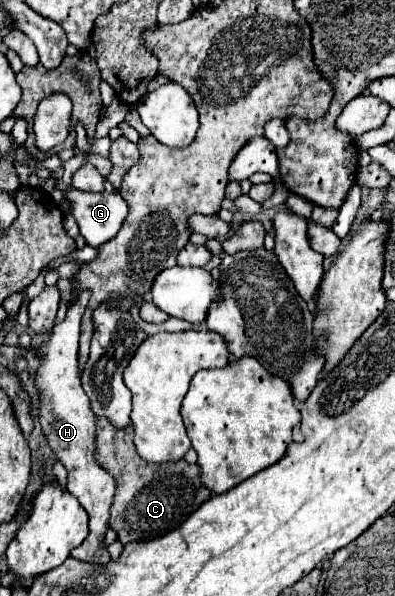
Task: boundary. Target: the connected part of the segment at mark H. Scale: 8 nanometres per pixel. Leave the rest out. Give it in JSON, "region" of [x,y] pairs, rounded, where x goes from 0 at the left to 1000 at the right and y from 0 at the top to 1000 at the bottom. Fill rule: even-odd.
{"region":[[[213,488],[172,515],[167,535],[132,552],[122,576],[101,579],[101,616],[91,646],[101,653],[101,713],[116,733],[116,743],[142,760],[147,773],[172,790],[172,824],[203,841],[213,857],[228,867],[228,898],[218,908],[192,918],[177,931],[203,941],[263,948],[278,941],[278,928],[263,914],[263,898],[273,891],[273,854],[294,824],[289,800],[263,790],[238,770],[238,733],[243,733],[243,700],[228,686],[228,673],[203,643],[197,622],[197,569],[203,569],[203,539],[218,518],[228,492]]]}

